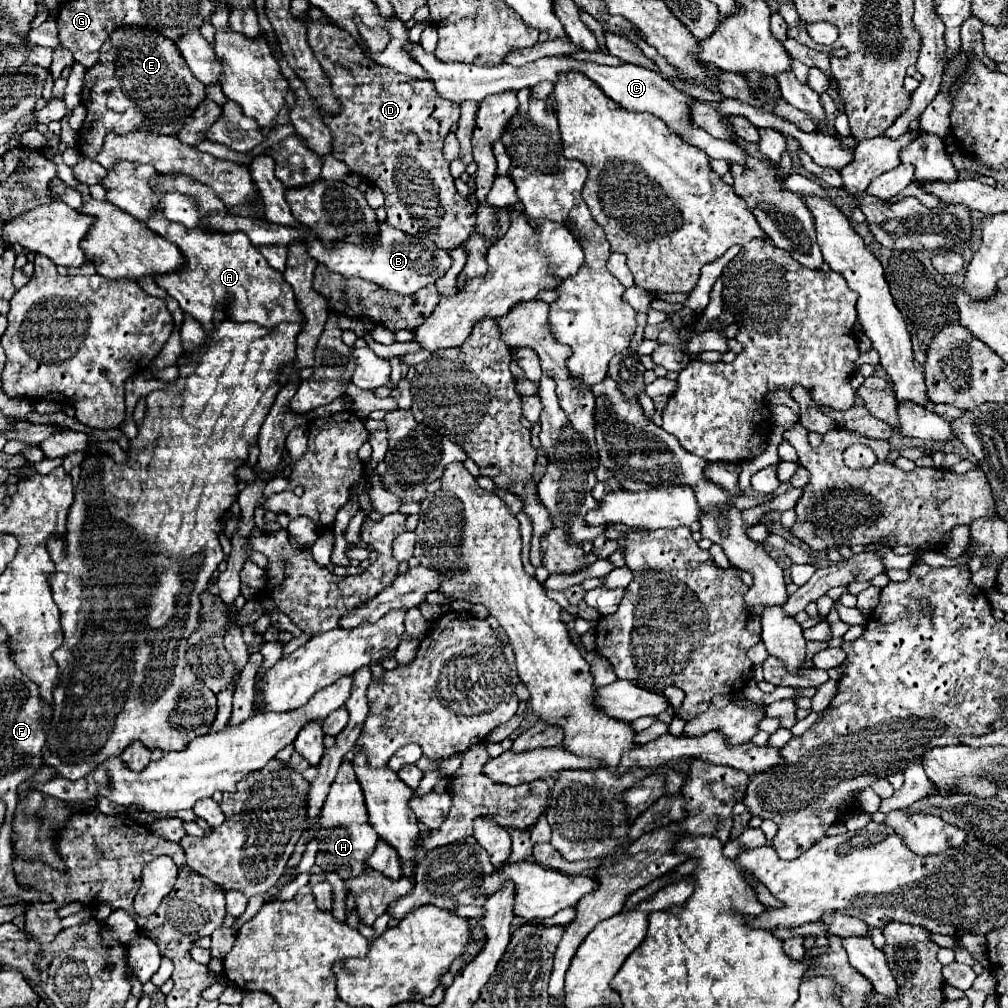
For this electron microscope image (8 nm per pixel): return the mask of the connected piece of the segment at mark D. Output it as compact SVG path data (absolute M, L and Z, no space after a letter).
M310 20L306 30L308 44L340 102L336 114L324 114L318 100L312 98L314 110L334 136L332 156L384 192L386 220L394 228L430 236L444 250L466 242L474 230L474 208L456 192L442 150L444 136L460 118L460 106L442 98L430 80L410 80L374 64L336 24Z

